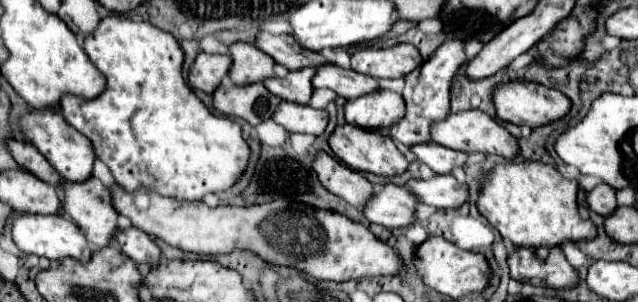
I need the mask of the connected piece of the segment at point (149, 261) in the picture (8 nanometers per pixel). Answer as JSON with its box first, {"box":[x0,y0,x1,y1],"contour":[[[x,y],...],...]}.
{"box":[115,227,163,267],"contour":[[[129,227],[129,229],[119,229],[115,235],[117,247],[131,257],[137,265],[145,265],[145,267],[155,267],[163,257],[161,257],[161,249],[157,247],[155,241],[151,241],[151,237],[137,229],[137,227]]]}

